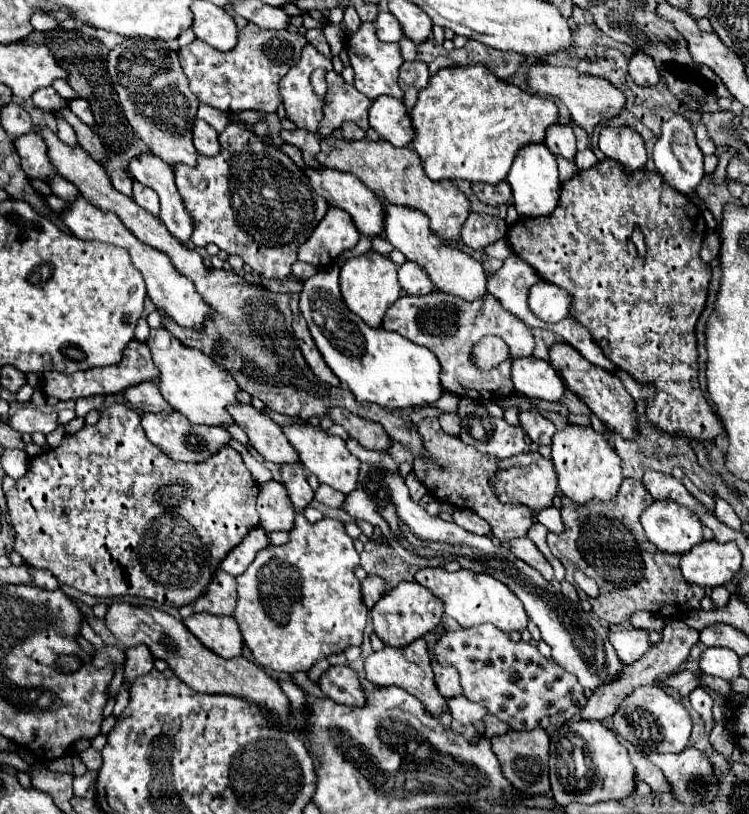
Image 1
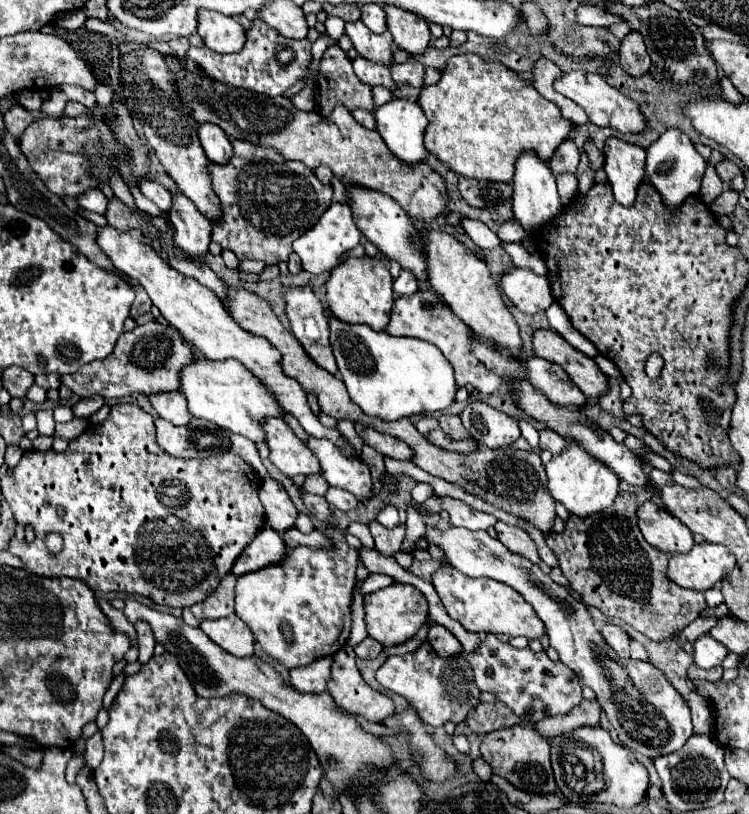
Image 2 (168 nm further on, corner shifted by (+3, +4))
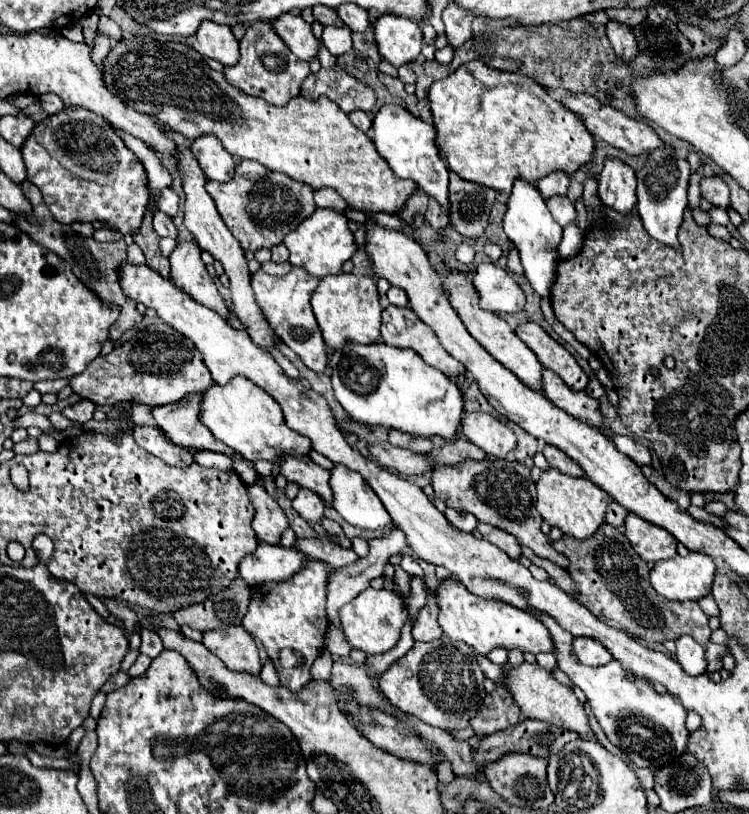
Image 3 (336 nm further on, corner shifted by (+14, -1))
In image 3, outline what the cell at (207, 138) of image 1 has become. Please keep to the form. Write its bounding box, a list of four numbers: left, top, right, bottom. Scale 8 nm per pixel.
[192,136,236,182]

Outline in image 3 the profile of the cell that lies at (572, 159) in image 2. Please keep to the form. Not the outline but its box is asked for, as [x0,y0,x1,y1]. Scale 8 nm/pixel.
[536,174,570,200]

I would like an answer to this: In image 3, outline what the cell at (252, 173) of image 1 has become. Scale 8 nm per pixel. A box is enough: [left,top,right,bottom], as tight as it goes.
[206,162,316,252]

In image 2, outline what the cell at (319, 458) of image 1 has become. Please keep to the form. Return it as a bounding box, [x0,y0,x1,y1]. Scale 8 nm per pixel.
[305,437,373,501]

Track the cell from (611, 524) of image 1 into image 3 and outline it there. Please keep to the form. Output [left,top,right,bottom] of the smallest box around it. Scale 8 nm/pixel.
[552,524,712,646]

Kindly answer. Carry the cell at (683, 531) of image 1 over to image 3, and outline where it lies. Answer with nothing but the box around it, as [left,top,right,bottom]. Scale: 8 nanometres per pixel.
[624,514,676,562]

